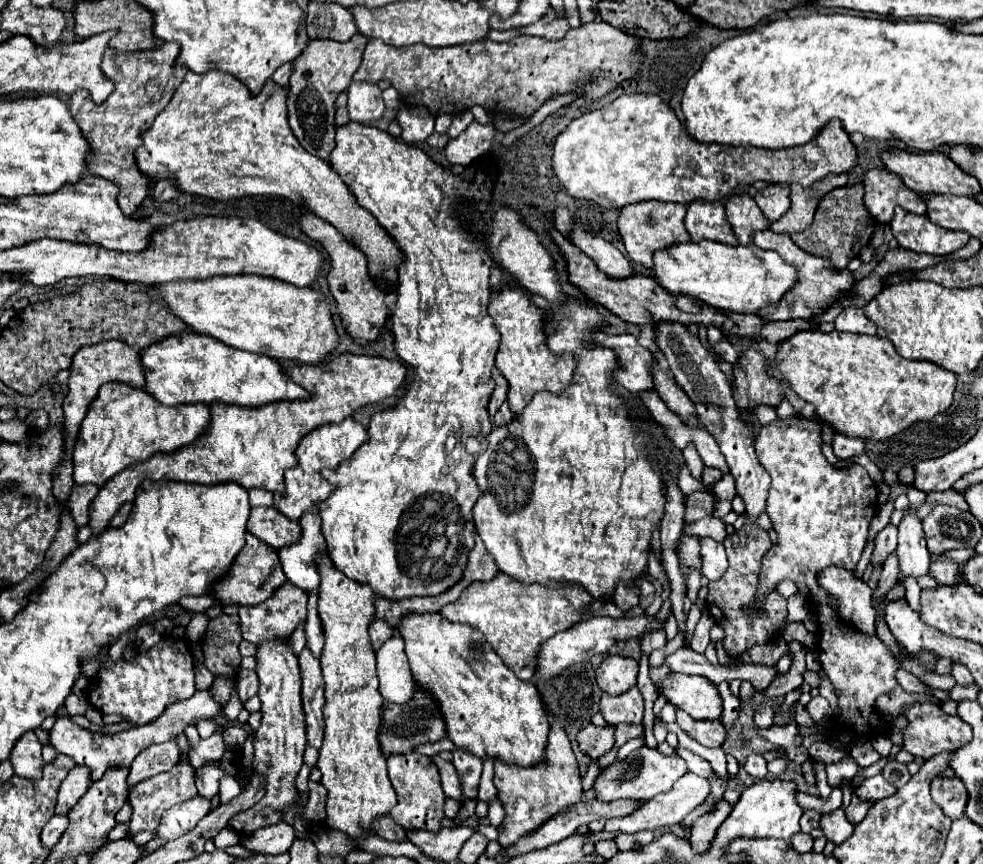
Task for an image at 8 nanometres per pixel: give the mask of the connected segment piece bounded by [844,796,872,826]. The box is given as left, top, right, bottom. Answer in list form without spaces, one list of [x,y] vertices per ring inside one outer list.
[[[854,796],[852,802],[850,802],[850,806],[844,810],[846,818],[856,826],[856,824],[860,824],[864,820],[864,816],[866,816],[866,812],[868,812],[870,806],[872,806],[872,802],[862,802],[860,798]]]

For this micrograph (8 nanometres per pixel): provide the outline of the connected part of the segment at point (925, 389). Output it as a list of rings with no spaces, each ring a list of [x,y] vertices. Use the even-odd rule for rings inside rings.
[[[818,330],[796,332],[778,346],[776,364],[790,382],[792,390],[802,400],[814,404],[816,414],[824,422],[830,422],[834,432],[862,440],[886,440],[898,432],[904,432],[914,422],[928,422],[936,414],[944,414],[952,404],[952,394],[956,388],[954,372],[948,372],[932,362],[906,360],[886,338],[844,334],[836,330],[830,334],[822,334]]]

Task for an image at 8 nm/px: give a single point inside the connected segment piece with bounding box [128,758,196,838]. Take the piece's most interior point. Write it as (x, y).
(150, 798)

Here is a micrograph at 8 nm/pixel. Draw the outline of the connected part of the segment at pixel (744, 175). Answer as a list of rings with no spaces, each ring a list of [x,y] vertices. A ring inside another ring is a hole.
[[[622,94],[612,104],[596,108],[580,118],[572,120],[568,128],[556,138],[554,144],[554,172],[568,190],[570,196],[586,198],[602,208],[624,208],[634,202],[662,200],[690,204],[694,200],[722,200],[738,184],[752,184],[756,180],[764,182],[784,182],[802,184],[810,188],[816,180],[828,174],[848,172],[856,164],[856,148],[844,132],[840,120],[830,120],[812,142],[804,146],[792,146],[782,150],[764,150],[754,146],[724,146],[724,144],[702,144],[694,140],[680,124],[674,110],[662,102],[656,94]]]

